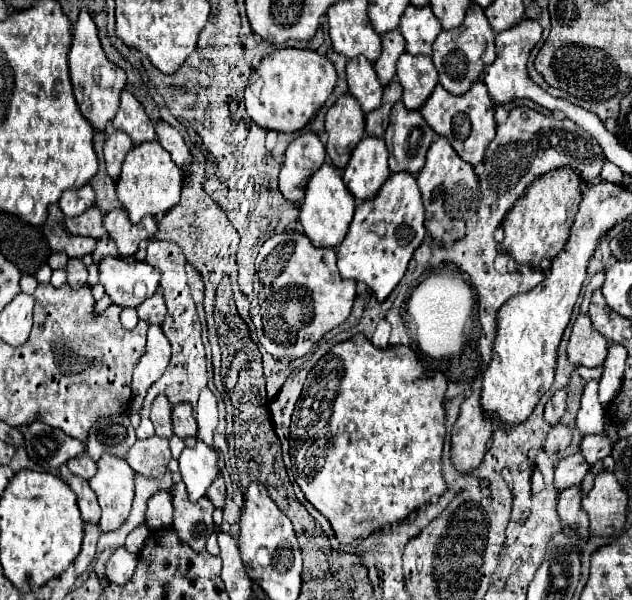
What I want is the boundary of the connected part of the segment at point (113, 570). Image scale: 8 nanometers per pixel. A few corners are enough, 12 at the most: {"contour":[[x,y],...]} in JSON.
{"contour":[[122,546],[110,556],[106,576],[114,584],[132,578],[138,556]]}

